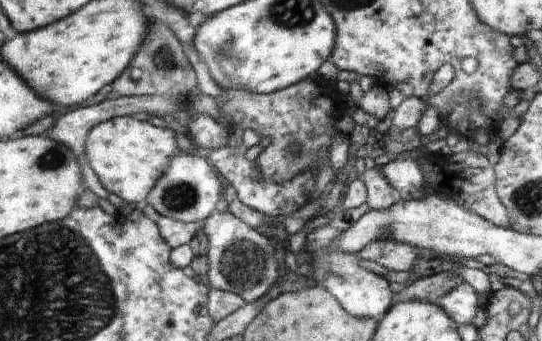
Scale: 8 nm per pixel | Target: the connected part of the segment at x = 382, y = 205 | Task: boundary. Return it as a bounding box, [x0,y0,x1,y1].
[359,165,399,210]

